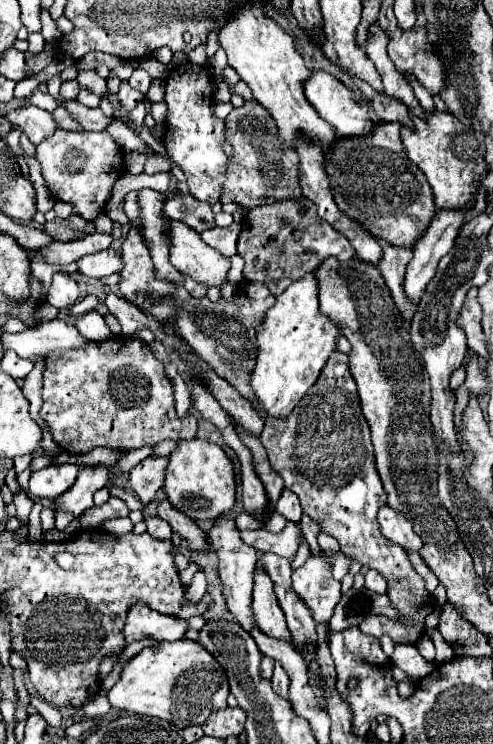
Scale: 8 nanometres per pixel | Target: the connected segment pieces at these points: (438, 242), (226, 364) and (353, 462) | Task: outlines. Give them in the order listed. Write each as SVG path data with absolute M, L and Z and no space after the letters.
M437 211L425 235L413 247L413 259L407 265L405 293L413 303L419 303L425 285L435 277L437 263L447 255L455 243L457 231L463 225L467 211Z
M131 227L123 243L121 257L125 261L125 269L119 273L121 297L139 307L143 313L153 315L159 323L171 323L173 319L175 333L181 339L189 341L189 345L197 349L197 353L201 353L201 357L205 357L205 361L209 361L209 365L221 377L225 377L245 399L249 399L259 413L265 413L265 409L253 395L251 373L257 361L255 327L263 321L265 311L275 303L275 297L269 293L269 289L265 289L265 285L259 281L245 281L245 285L237 287L237 293L231 301L221 297L217 303L211 303L207 297L191 297L191 293L185 291L183 285L153 277L155 269L149 249L141 241L141 235L135 227Z
M335 351L329 357L317 383L289 417L267 415L265 421L261 443L269 453L269 463L285 479L285 487L299 497L303 513L317 521L325 533L333 535L347 557L369 569L377 569L385 577L387 597L405 617L405 623L397 623L384 615L369 615L359 624L359 629L367 635L388 635L395 643L415 645L433 605L427 603L429 593L425 581L421 581L421 575L417 575L409 563L407 553L381 537L377 511L387 503L387 495L375 469L371 435L359 407L359 395L349 373L347 355Z

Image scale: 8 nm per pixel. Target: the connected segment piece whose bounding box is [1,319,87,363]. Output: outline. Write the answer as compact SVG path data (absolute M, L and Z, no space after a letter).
M45 321L37 327L25 329L21 333L3 333L3 349L15 351L19 357L27 357L33 363L45 357L49 351L57 349L81 349L87 339L77 331L75 325L65 321Z

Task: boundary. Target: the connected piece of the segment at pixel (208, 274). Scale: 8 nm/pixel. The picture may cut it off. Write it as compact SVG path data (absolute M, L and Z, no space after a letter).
M169 221L165 223L165 233L169 239L169 261L177 271L207 287L221 287L227 283L229 259L205 245L197 231L181 221Z

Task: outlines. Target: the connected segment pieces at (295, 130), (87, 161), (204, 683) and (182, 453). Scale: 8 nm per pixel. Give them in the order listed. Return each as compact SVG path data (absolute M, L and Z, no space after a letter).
M261 3L241 7L237 15L219 29L219 43L229 55L229 65L237 71L241 81L249 85L253 99L259 101L275 119L281 149L295 149L297 135L303 135L313 145L321 145L323 153L327 153L337 143L339 137L335 129L319 117L303 93L303 83L309 79L311 71L295 51L293 39L283 29L279 29L275 21L265 17Z
M57 129L35 147L35 159L41 163L41 173L51 195L59 201L71 203L73 213L81 215L85 221L95 221L103 213L113 183L123 171L121 147L115 145L109 133L75 133Z
M163 641L157 647L147 647L131 661L127 661L121 679L107 693L111 707L165 719L177 727L203 725L209 713L227 707L229 683L227 675L217 667L215 657L197 641Z
M191 439L179 441L177 449L169 457L169 469L165 477L167 499L195 521L215 521L227 515L235 507L235 471L225 451L211 441Z

